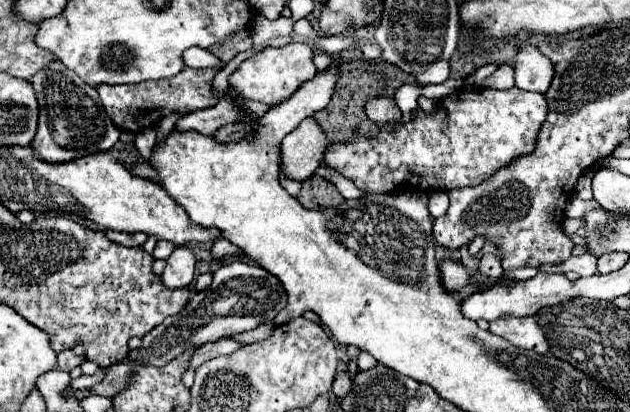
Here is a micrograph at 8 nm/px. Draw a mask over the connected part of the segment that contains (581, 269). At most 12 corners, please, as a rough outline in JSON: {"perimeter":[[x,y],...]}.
{"perimeter":[[590,253],[570,257],[560,265],[538,267],[546,273],[574,271],[580,277],[596,273]]}

